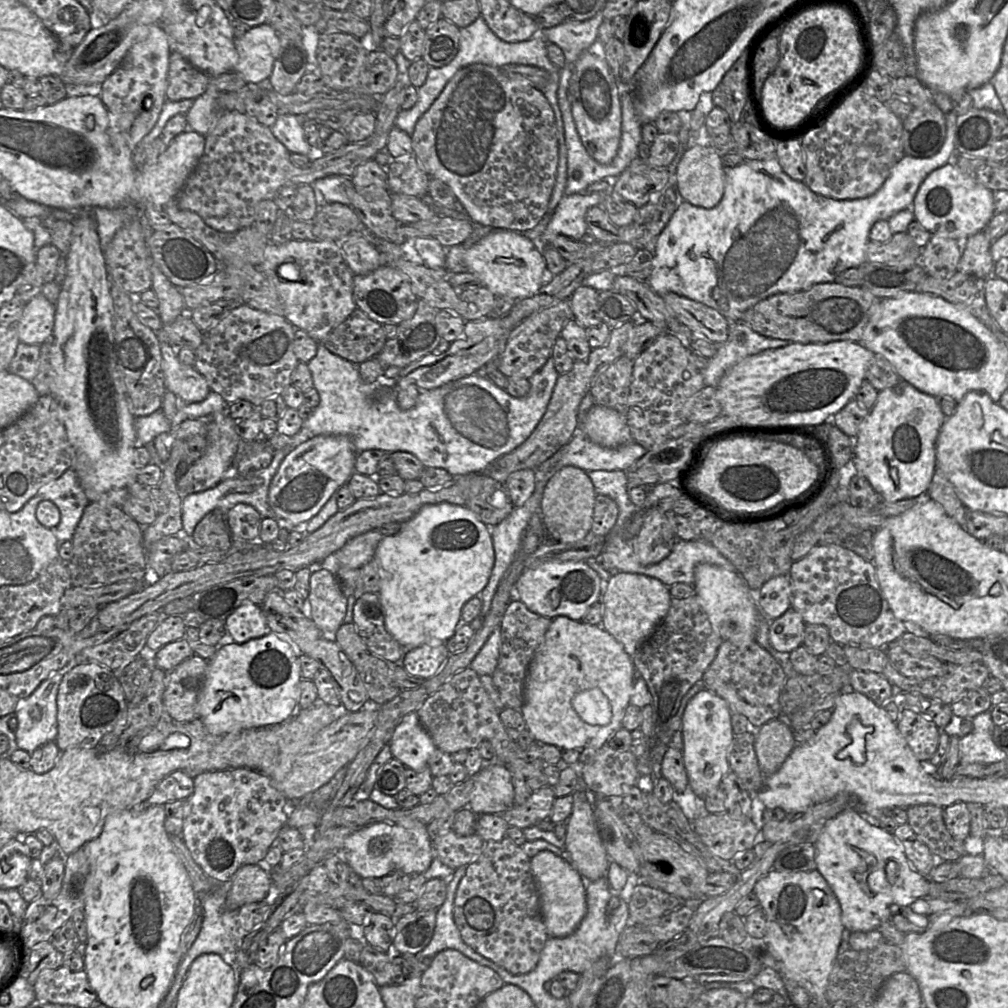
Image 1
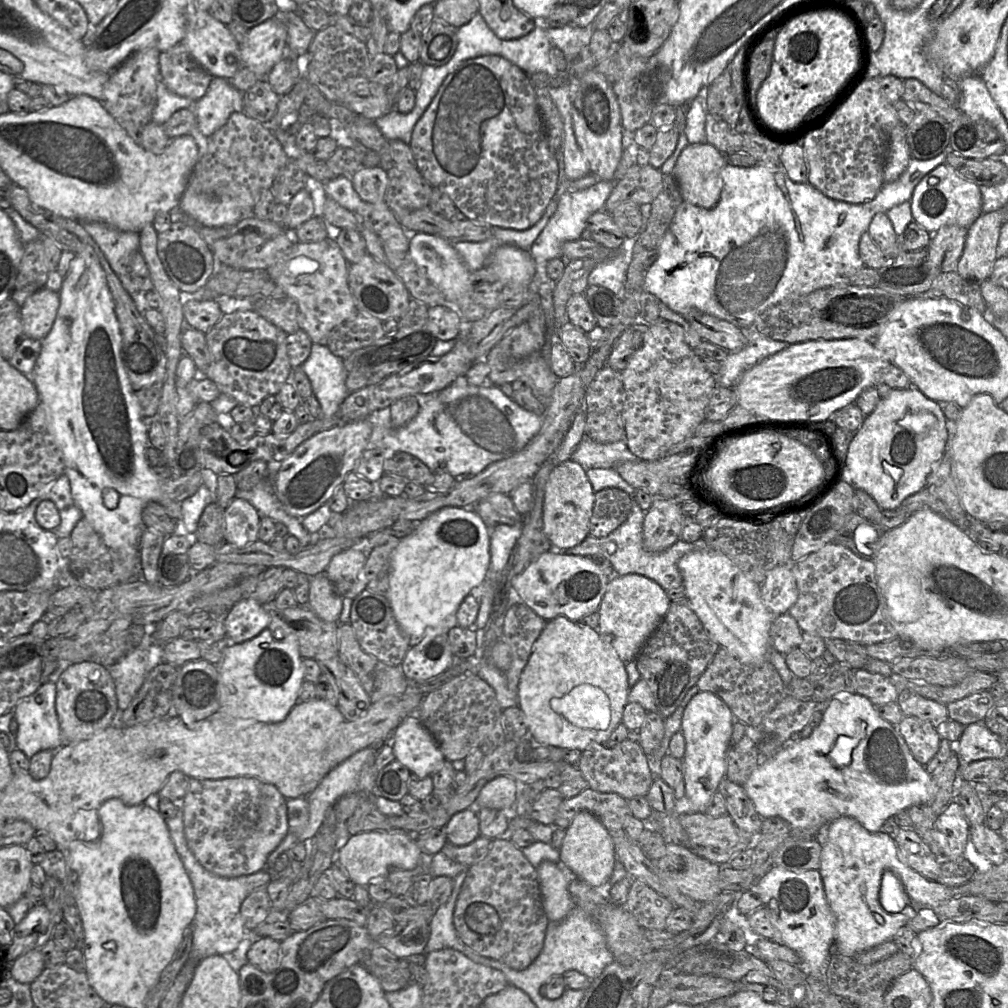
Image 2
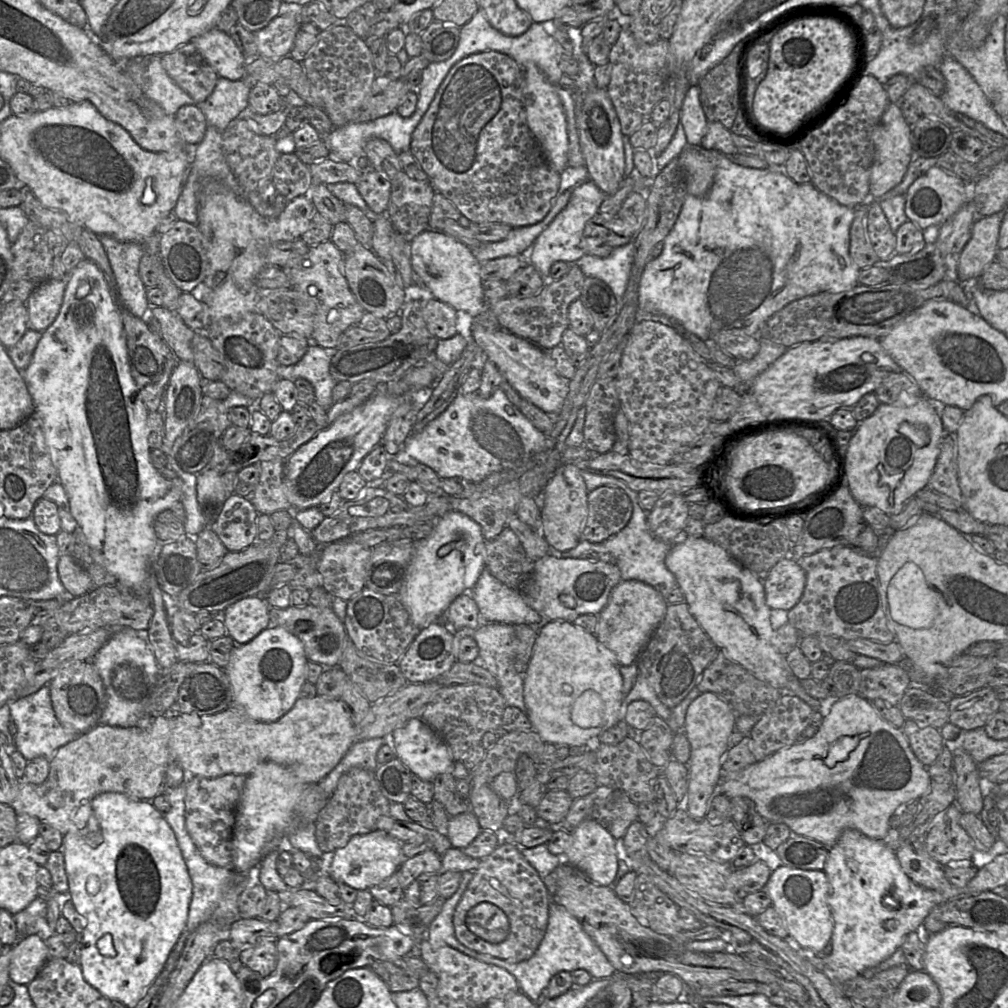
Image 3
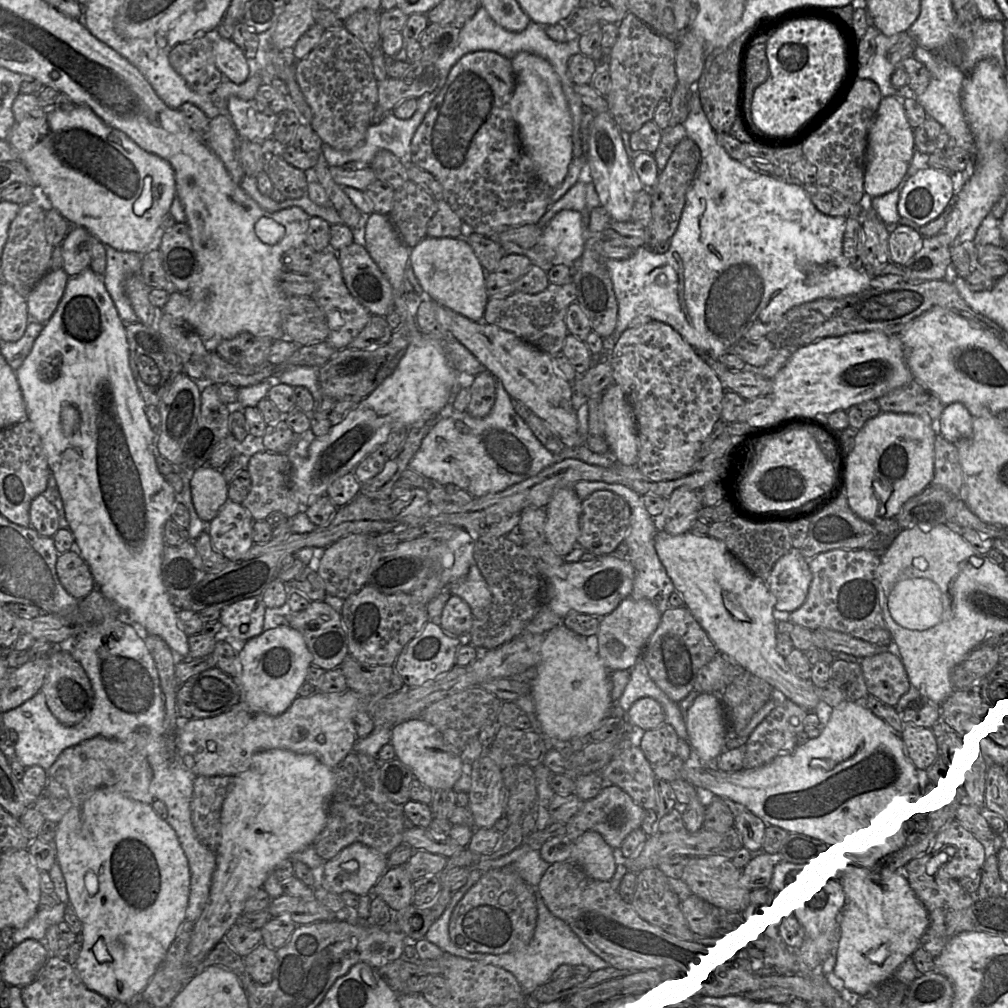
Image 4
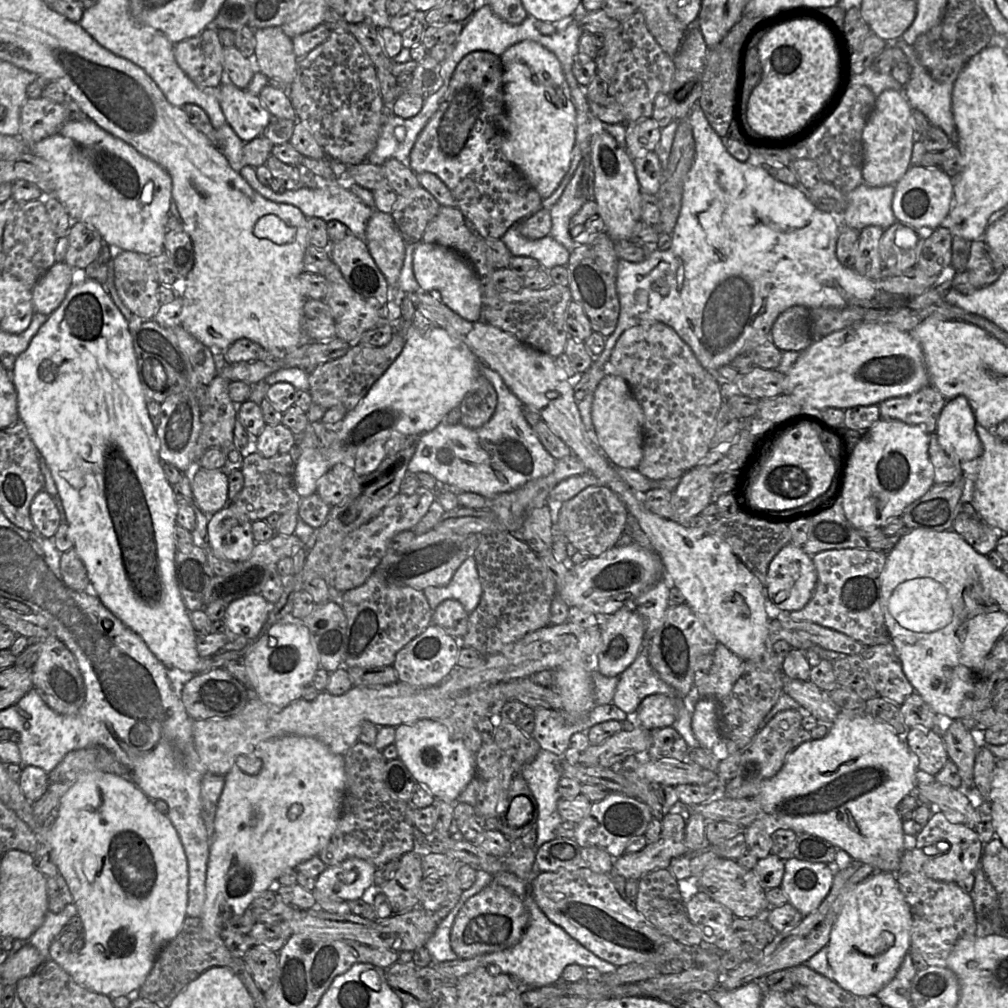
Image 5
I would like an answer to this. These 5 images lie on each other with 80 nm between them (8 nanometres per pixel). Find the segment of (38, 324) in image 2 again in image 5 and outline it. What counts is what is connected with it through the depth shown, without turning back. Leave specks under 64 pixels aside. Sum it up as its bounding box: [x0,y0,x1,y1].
[32,262,73,316]

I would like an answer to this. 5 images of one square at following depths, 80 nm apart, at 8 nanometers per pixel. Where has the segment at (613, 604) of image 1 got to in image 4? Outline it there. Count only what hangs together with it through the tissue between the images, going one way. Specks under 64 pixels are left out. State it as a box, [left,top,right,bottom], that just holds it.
[598,597,661,671]

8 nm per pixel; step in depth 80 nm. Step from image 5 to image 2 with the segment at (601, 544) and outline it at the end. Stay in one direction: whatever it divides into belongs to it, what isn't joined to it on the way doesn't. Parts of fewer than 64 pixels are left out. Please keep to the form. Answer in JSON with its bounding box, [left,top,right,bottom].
[589,488,631,538]

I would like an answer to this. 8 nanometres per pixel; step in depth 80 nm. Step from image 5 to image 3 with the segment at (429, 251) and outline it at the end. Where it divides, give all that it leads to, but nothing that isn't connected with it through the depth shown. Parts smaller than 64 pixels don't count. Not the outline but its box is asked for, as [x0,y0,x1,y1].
[409,228,488,318]

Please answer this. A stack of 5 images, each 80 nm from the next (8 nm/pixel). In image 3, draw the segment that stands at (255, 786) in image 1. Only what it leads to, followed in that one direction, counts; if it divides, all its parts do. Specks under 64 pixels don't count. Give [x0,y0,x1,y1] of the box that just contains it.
[185,774,245,869]

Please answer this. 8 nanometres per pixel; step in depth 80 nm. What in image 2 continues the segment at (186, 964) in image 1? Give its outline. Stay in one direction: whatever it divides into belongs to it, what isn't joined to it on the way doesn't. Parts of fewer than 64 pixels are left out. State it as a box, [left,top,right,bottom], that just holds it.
[166,808,271,963]

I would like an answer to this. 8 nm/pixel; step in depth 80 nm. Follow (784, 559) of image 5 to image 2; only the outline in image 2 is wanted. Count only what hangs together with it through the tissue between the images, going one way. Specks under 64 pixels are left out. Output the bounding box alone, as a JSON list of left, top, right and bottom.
[761,564,798,616]

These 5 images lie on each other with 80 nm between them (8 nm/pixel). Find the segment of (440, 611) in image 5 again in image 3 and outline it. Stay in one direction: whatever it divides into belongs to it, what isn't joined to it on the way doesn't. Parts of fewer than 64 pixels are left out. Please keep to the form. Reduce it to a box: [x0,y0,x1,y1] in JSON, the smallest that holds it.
[446,594,482,631]

